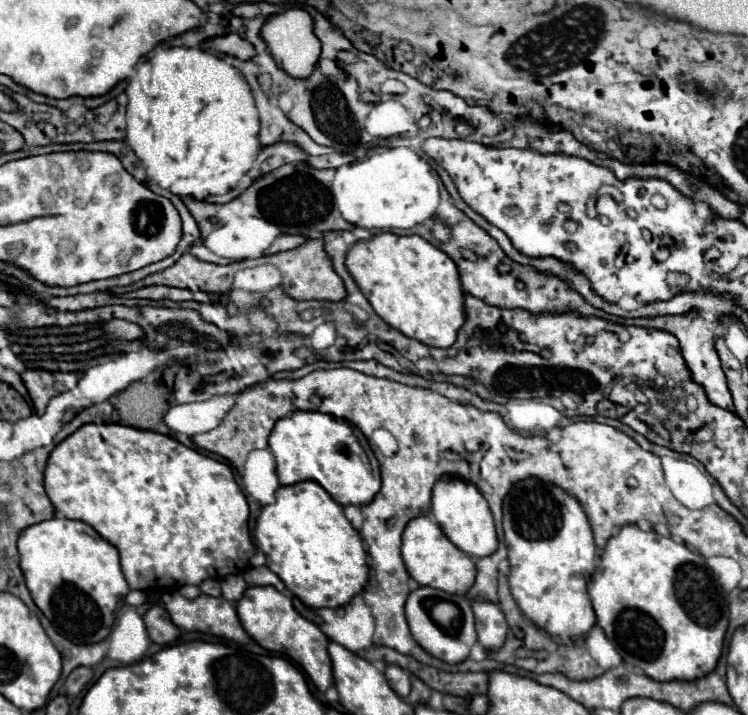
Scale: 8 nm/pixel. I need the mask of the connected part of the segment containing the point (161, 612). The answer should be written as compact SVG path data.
M152 605L144 613L144 623L148 629L148 635L158 645L170 645L178 637L178 629L172 625L170 619L166 619L168 613L160 605Z

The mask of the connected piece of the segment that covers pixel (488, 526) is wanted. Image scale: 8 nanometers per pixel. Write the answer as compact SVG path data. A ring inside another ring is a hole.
M442 477L436 481L432 489L432 505L430 505L432 517L442 525L446 537L458 547L464 549L468 555L486 557L492 555L498 547L494 519L488 507L488 501L478 491L476 485L460 479L460 477Z

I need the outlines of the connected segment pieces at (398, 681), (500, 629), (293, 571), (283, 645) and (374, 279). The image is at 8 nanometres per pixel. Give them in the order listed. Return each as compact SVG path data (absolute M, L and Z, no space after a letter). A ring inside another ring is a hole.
M388 665L384 669L384 675L386 675L388 683L392 685L392 689L400 697L408 697L408 693L410 693L410 673L406 669L402 669L400 665Z
M476 599L472 601L472 611L476 615L478 641L484 649L498 649L506 641L506 619L498 603Z
M300 481L294 485L282 485L276 489L276 501L262 507L262 515L258 517L254 537L258 547L264 551L268 559L268 567L284 581L284 585L308 607L320 609L320 607L342 607L356 593L360 593L368 583L368 563L366 563L366 551L362 545L360 533L350 525L350 521L344 517L342 505L336 503L322 485L316 481Z
M272 585L266 587L248 587L242 595L242 599L236 603L238 617L242 621L244 631L264 649L280 653L282 657L292 659L298 663L316 689L326 691L332 685L332 663L328 657L328 637L320 631L320 627L306 617L302 617L294 605L292 599L276 591Z
M378 233L372 235L372 239L360 239L346 253L346 269L376 313L380 313L388 325L400 329L406 337L436 347L448 347L456 341L456 333L464 323L464 291L456 273L456 265L444 251L436 249L420 235L398 237L394 233Z

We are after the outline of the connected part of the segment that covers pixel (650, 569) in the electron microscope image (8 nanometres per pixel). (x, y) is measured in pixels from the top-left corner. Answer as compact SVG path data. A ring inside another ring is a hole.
M624 525L614 537L608 539L604 553L600 557L600 565L594 571L590 583L588 583L588 593L596 611L598 625L604 629L608 639L616 645L616 649L626 657L624 661L632 663L640 673L648 673L648 677L656 677L656 681L688 681L688 677L700 677L700 673L710 673L716 667L716 661L722 653L724 645L724 633L728 629L728 603L722 587L714 581L710 567L706 565L706 559L700 553L690 551L684 543L676 543L670 537L662 537L656 531L642 531L638 525Z

